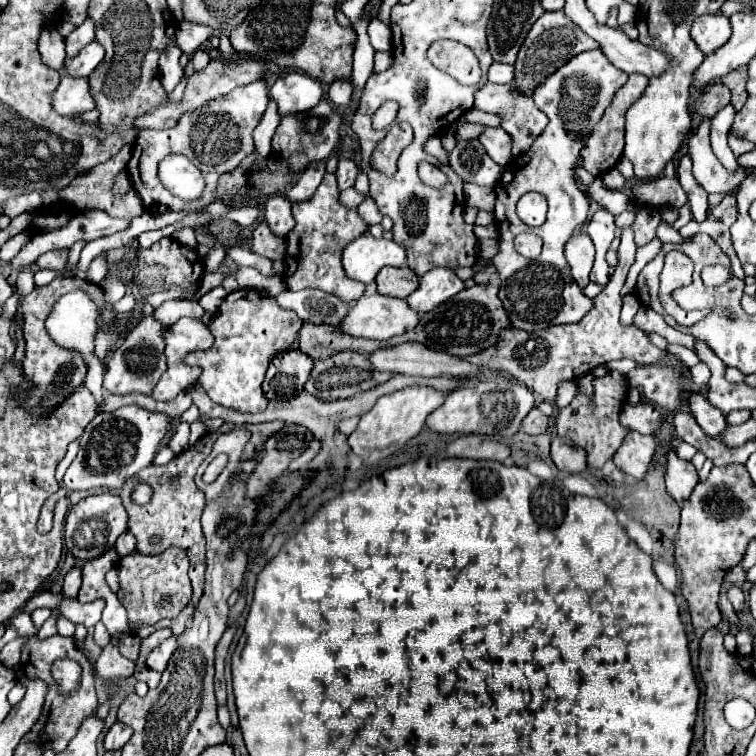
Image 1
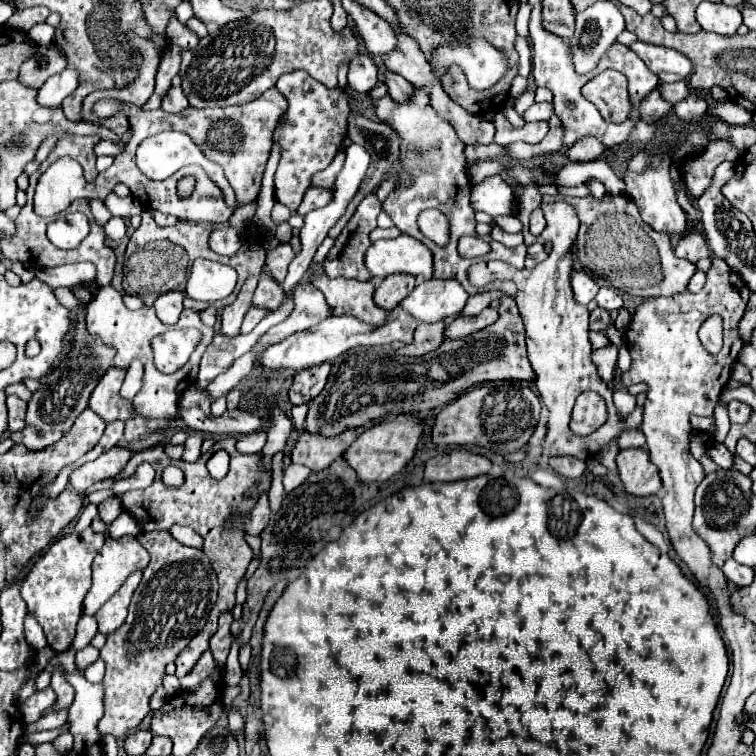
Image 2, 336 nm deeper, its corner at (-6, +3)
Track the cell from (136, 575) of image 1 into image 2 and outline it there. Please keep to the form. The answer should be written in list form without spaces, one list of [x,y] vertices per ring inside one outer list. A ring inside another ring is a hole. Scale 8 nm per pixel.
[[[166,530],[140,532],[138,542],[148,550],[150,564],[146,566],[142,582],[134,592],[126,622],[122,624],[122,628],[118,628],[116,632],[108,636],[106,646],[100,650],[100,656],[104,656],[104,662],[106,662],[104,716],[98,722],[100,736],[112,734],[114,738],[128,738],[132,734],[130,730],[134,730],[146,718],[146,714],[152,710],[150,698],[156,692],[156,688],[162,686],[166,666],[174,662],[178,654],[190,644],[190,640],[204,628],[210,608],[216,602],[216,592],[218,592],[214,568],[202,550],[180,544]]]

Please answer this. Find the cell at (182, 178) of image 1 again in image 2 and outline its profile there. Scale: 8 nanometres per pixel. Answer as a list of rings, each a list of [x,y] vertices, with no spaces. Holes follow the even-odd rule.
[[[160,132],[160,134],[154,134],[154,136],[146,138],[146,140],[138,146],[136,164],[138,164],[138,168],[140,168],[148,178],[152,178],[152,180],[166,180],[166,178],[172,176],[176,170],[180,170],[180,168],[184,168],[184,166],[188,166],[188,164],[198,164],[198,166],[202,166],[202,168],[206,170],[206,174],[222,188],[226,204],[228,204],[230,208],[238,208],[238,206],[240,206],[240,204],[236,202],[236,194],[234,194],[230,182],[226,180],[222,168],[220,168],[216,162],[208,160],[208,158],[202,154],[202,150],[194,144],[194,140],[192,140],[188,134],[184,134],[184,132]]]

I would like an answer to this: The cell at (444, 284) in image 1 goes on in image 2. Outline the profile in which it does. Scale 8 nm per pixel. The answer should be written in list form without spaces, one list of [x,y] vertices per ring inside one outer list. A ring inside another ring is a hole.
[[[426,280],[420,282],[400,306],[418,322],[434,324],[456,316],[468,300],[466,290],[456,280]]]

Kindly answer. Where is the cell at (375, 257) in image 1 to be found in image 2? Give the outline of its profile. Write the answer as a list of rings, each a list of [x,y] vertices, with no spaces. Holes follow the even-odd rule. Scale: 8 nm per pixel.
[[[400,234],[394,240],[378,240],[366,252],[366,266],[378,278],[384,280],[390,274],[412,274],[430,280],[434,276],[432,252],[412,236]]]

